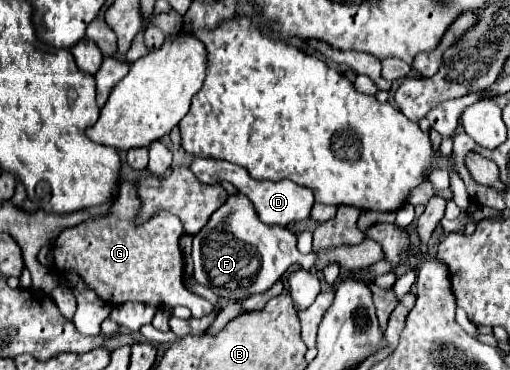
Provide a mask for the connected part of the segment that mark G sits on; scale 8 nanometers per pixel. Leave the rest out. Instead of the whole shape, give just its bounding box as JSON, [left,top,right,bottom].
[54,180,216,318]

